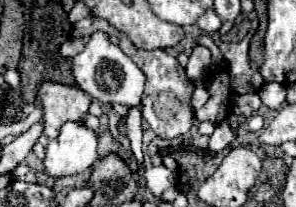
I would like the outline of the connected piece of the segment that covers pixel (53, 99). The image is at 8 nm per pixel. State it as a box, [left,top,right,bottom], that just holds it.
[38,83,90,139]

